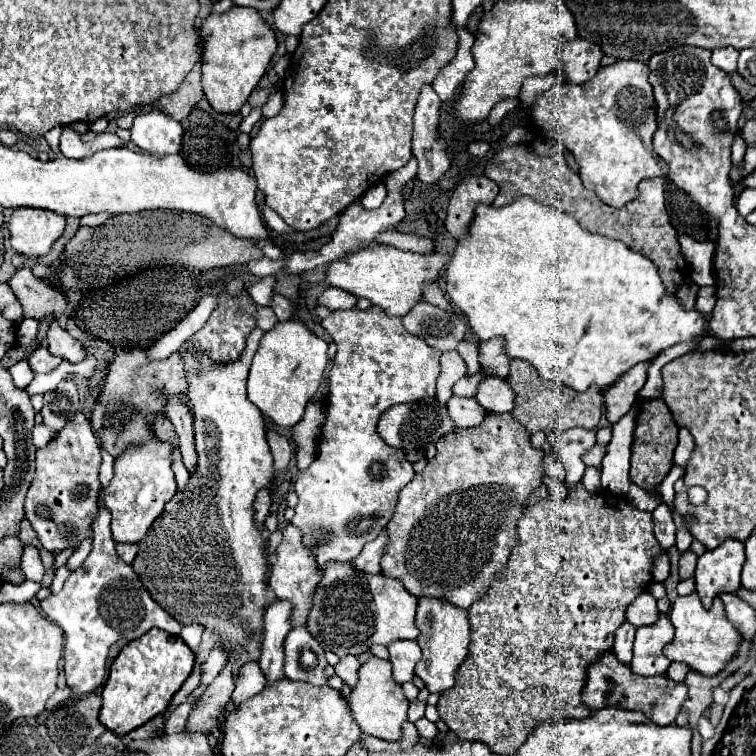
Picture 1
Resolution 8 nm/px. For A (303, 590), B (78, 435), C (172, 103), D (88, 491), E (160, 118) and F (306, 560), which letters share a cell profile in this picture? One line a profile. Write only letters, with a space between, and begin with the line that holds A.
A F
B D
C
E

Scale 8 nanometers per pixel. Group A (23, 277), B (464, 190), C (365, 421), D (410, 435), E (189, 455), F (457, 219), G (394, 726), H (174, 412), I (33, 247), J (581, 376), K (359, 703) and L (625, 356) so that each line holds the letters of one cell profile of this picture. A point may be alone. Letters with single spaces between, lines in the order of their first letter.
A
B F
C
D
E H
G K
I
J L

